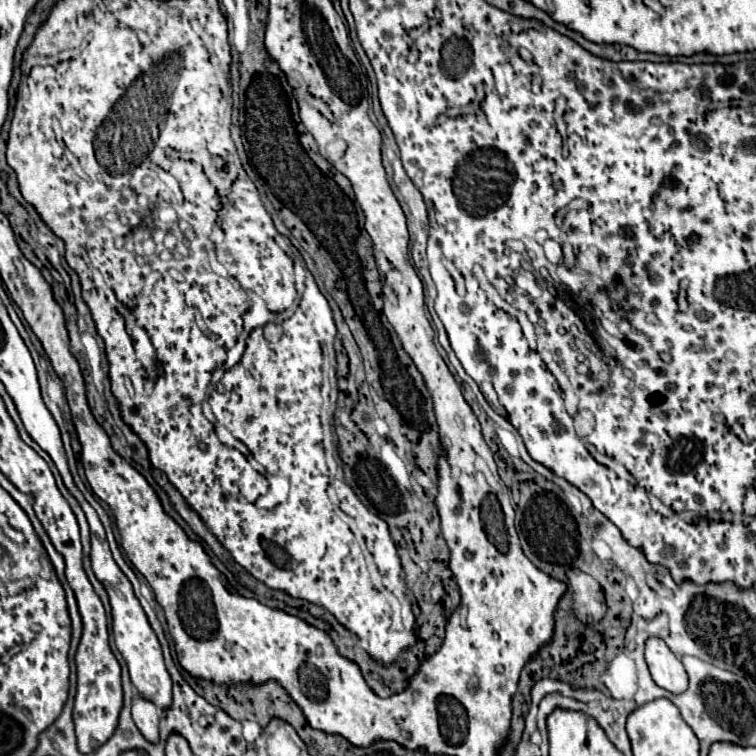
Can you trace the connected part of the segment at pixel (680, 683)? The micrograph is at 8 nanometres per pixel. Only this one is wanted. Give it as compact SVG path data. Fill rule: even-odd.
M653 637L645 643L645 661L649 665L653 681L673 695L687 689L687 673L679 657L675 657L665 641Z

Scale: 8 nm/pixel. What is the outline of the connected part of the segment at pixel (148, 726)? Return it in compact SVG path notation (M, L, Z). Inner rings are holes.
M141 697L133 699L133 721L141 731L141 735L153 745L159 743L159 719L161 719L161 711L153 703Z

